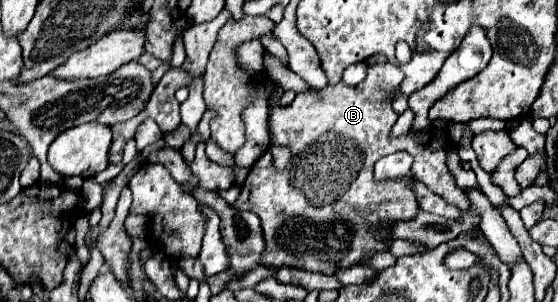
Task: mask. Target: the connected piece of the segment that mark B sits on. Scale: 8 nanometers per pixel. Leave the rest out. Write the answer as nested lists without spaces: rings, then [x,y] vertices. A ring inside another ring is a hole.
[[[370,65],[366,79],[354,87],[338,83],[334,87],[326,86],[316,93],[300,93],[295,96],[292,105],[278,107],[272,111],[270,131],[274,133],[274,143],[280,147],[288,147],[292,159],[286,169],[276,171],[272,155],[264,151],[260,159],[252,165],[248,185],[244,181],[240,197],[234,203],[234,209],[252,211],[262,221],[266,249],[260,265],[272,269],[288,265],[324,275],[334,275],[342,267],[358,265],[362,259],[370,259],[374,253],[386,251],[392,241],[392,237],[386,233],[392,221],[410,221],[420,211],[418,197],[412,185],[418,181],[432,183],[432,191],[440,195],[446,203],[458,207],[460,211],[468,211],[468,197],[464,197],[464,191],[456,187],[454,173],[450,173],[446,165],[446,155],[452,147],[452,139],[446,129],[440,131],[436,127],[430,127],[420,133],[406,133],[398,137],[390,135],[390,129],[398,119],[398,115],[392,111],[392,95],[394,89],[402,83],[402,79],[404,73],[398,65]],[[394,151],[408,151],[414,157],[412,171],[408,173],[408,177],[376,183],[372,177],[374,163]]]

